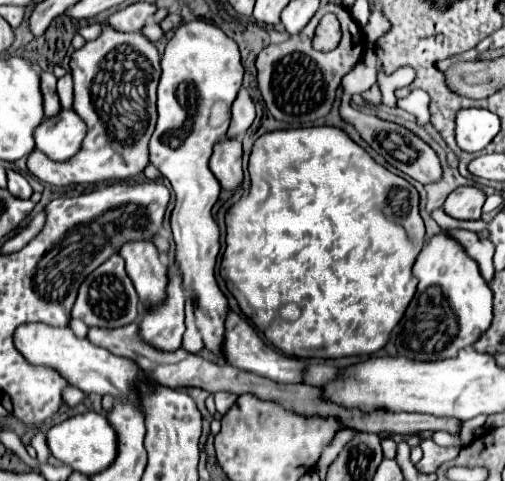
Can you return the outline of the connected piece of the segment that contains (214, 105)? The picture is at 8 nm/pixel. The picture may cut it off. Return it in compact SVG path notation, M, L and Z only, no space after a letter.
M193 20L187 24L181 24L173 38L167 42L167 48L161 58L161 80L157 88L157 124L155 132L149 142L149 162L159 168L159 172L171 182L177 202L171 212L171 228L175 236L175 260L181 270L183 288L187 296L195 296L195 316L197 326L203 334L205 348L213 350L221 356L221 344L223 344L223 328L225 328L225 316L227 316L227 298L217 286L215 280L215 262L219 254L219 226L213 220L211 208L219 198L221 186L213 172L209 170L209 158L213 152L213 146L225 136L231 120L231 104L237 98L237 92L243 82L243 66L241 56L235 40L225 36L215 24Z

